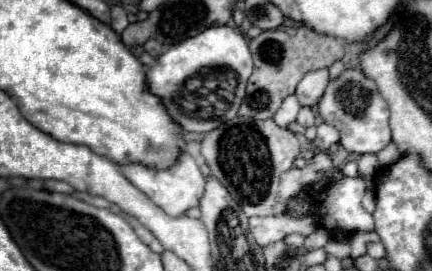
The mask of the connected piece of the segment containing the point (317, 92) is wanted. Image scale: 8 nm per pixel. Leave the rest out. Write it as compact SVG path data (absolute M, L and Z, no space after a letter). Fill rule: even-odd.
M315 69L315 71L305 73L305 77L299 81L297 91L295 91L299 103L307 107L317 105L327 83L329 83L329 69Z

